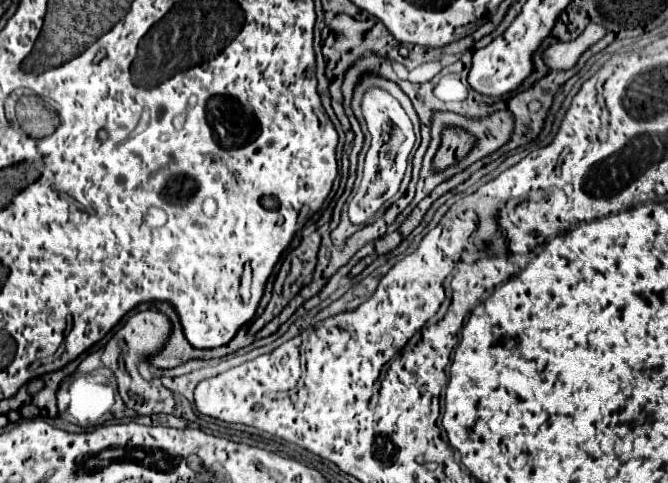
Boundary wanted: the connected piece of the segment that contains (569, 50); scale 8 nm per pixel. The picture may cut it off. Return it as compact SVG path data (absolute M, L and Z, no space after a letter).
M589 24L587 30L577 40L573 40L573 42L555 42L555 44L547 46L543 50L545 66L549 70L569 70L571 66L575 66L579 56L603 36L603 32L599 32L597 28L599 28L597 24Z

